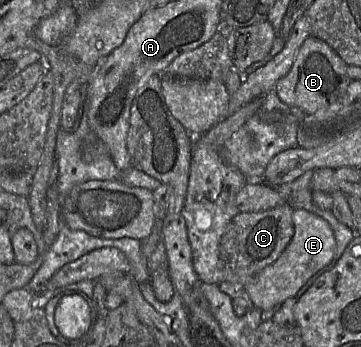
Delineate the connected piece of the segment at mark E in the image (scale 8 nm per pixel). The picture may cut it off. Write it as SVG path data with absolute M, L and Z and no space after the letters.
M293 209L294 235L283 253L272 264L252 276L243 286L253 305L260 310L278 308L334 258L336 240L329 223L305 209Z

